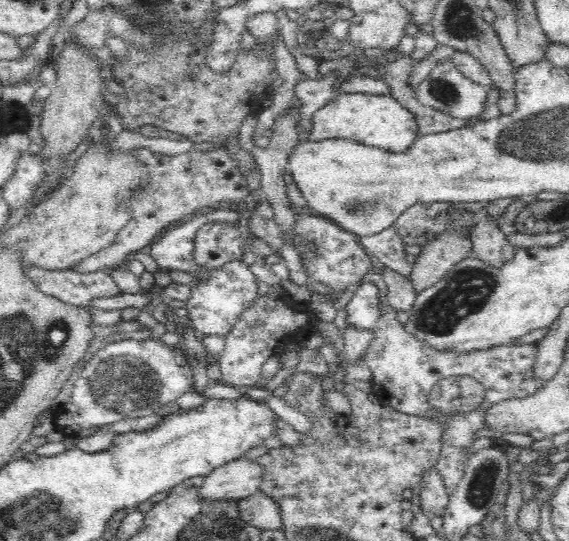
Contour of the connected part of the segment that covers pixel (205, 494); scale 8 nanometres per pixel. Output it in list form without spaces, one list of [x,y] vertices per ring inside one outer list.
[[[239,458],[203,477],[198,492],[200,502],[236,502],[256,494],[260,487],[260,466],[254,460]]]

